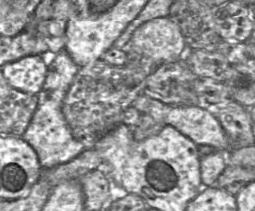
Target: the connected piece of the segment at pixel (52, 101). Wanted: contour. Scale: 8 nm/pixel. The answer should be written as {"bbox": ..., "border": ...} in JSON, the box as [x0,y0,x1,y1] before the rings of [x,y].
{"bbox":[21,50,85,168],"border":[[[65,50],[48,59],[48,72],[44,85],[38,93],[37,108],[26,131],[21,136],[36,151],[42,168],[66,163],[85,150],[83,144],[73,137],[72,129],[62,112],[64,98],[79,69],[80,67]]]}

